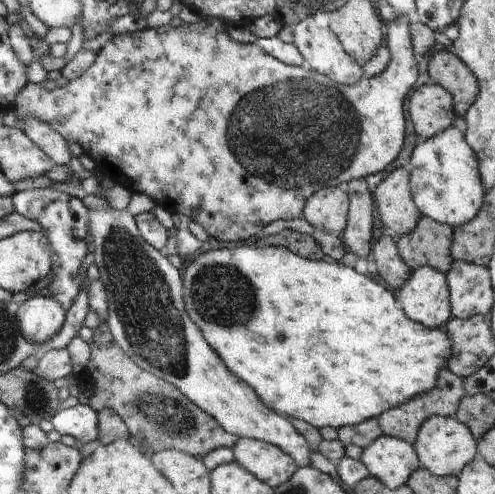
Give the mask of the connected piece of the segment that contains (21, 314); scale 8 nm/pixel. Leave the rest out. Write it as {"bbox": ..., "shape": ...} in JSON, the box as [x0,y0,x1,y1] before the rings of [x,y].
{"bbox":[13,297,67,344],"shape":[[[20,297],[13,307],[20,332],[28,342],[44,344],[52,340],[67,321],[62,306],[52,297]]]}

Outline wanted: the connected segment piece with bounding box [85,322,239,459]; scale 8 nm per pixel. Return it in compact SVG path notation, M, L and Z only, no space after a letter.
M105 322L93 331L89 343L91 357L85 370L92 377L94 387L89 405L97 413L104 408L112 408L126 423L129 434L141 444L149 445L154 453L178 450L202 459L210 450L233 448L239 439L236 435L226 432L210 414L190 402L170 382L144 370L128 354L124 354Z

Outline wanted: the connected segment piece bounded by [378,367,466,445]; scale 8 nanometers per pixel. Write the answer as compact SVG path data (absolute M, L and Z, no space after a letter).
M445 367L438 372L436 384L434 384L432 390L416 394L408 402L404 402L404 404L400 404L396 408L386 410L386 412L380 414L378 416L380 428L384 435L400 438L408 444L413 445L416 442L417 432L424 420L432 415L454 416L461 398L465 395L462 378L456 376L450 369Z

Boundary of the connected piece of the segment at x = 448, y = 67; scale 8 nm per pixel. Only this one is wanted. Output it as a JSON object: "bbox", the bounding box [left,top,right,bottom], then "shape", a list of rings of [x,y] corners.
{"bbox":[427,50,479,120],"shape":[[[442,50],[430,58],[427,71],[433,84],[439,84],[452,94],[456,120],[465,118],[466,111],[476,102],[479,91],[470,68],[456,55]]]}

